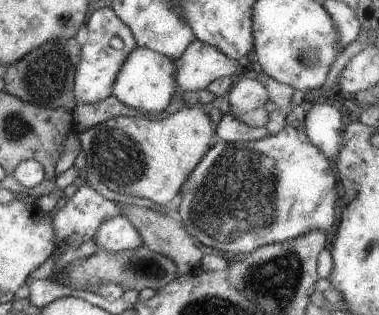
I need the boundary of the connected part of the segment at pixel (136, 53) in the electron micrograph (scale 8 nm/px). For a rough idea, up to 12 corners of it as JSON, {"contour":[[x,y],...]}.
{"contour":[[136,46],[111,95],[162,112],[178,90],[171,59]]}

